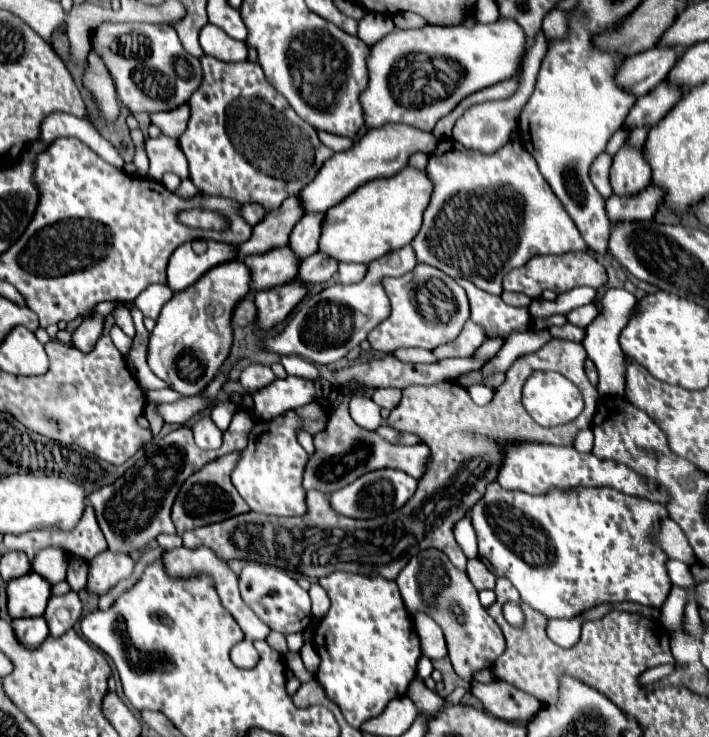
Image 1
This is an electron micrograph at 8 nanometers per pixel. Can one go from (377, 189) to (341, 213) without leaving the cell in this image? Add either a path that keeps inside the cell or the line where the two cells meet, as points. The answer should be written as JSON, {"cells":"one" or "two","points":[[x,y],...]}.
{"cells":"one","points":[[357,204]]}

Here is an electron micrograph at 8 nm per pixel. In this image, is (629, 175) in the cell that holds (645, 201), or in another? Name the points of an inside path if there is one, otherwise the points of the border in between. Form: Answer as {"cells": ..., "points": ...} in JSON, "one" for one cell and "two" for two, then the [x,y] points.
{"cells":"two","points":[[613,195],[619,197],[633,196],[637,193],[643,192],[643,189],[646,189],[649,185],[651,185]]}

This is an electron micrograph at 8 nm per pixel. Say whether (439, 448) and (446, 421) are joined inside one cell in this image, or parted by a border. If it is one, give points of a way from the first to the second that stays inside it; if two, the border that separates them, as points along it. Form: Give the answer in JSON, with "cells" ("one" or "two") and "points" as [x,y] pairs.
{"cells":"one","points":[[443,434]]}

